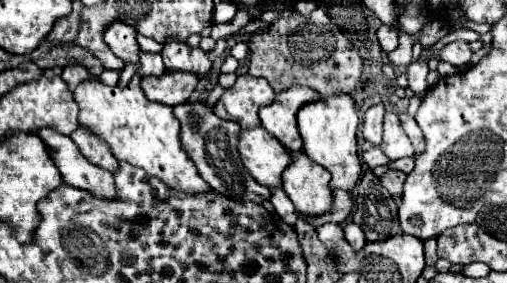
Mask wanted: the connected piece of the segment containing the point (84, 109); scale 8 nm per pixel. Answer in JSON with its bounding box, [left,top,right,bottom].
[74,75,210,193]

